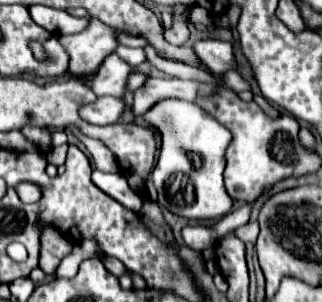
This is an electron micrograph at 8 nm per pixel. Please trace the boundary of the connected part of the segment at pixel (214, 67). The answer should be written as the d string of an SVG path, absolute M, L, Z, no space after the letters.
M198 40L194 44L194 50L198 54L198 58L214 72L214 74L224 74L228 70L232 70L238 62L236 56L232 52L232 44L224 42L224 40Z

